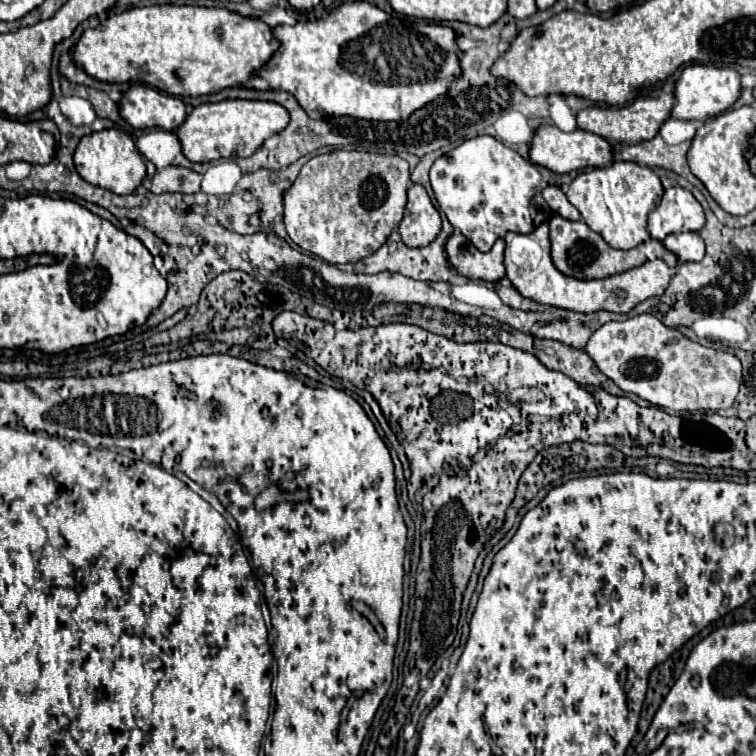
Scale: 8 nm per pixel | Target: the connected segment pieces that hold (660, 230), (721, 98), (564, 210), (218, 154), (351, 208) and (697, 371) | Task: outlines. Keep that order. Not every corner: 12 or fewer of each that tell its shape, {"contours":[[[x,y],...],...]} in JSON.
{"contours":[[[665,190],[649,214],[653,240],[695,232],[705,214],[695,196]],[[691,64],[671,118],[705,122],[741,96],[731,66]],[[547,186],[543,198],[555,214],[581,220],[579,210],[559,186]],[[275,102],[201,104],[177,128],[191,162],[247,158],[279,134]],[[335,150],[285,192],[285,228],[329,264],[399,226],[409,164]],[[647,312],[585,352],[623,392],[669,410],[731,408],[735,354]]]}

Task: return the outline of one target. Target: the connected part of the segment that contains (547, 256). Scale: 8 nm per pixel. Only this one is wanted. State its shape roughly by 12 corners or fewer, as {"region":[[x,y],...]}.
{"region":[[549,224],[505,236],[507,278],[525,298],[627,314],[671,280],[653,260],[601,280],[551,262]]}

